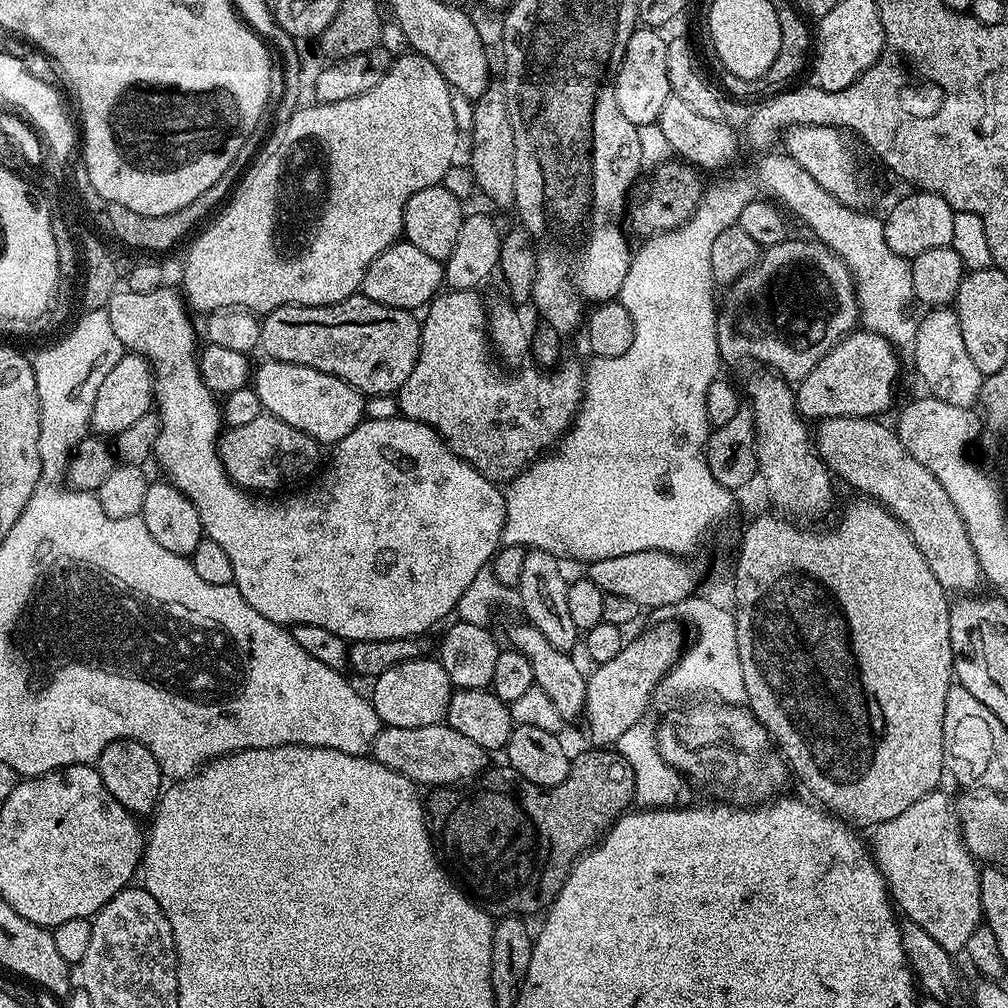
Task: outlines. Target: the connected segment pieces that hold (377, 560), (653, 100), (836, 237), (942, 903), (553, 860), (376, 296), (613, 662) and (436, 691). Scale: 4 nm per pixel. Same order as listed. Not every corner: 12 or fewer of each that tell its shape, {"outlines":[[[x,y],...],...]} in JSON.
{"outlines":[[[177,289],[106,311],[152,367],[155,463],[285,626],[420,638],[501,547],[504,492],[367,418],[272,500],[220,457]],[[637,26],[616,71],[626,122],[657,123],[673,95],[668,40]],[[784,152],[759,186],[834,250],[861,325],[916,353],[913,272],[881,217],[840,204]],[[937,790],[870,840],[895,907],[951,954],[980,868]],[[615,750],[538,786],[507,766],[440,786],[426,819],[493,918],[556,901],[633,807]],[[397,242],[370,262],[360,292],[382,306],[423,309],[444,265]],[[653,623],[587,673],[582,724],[615,745],[680,661],[685,629]],[[439,659],[375,677],[381,725],[445,723],[454,689]]]}

